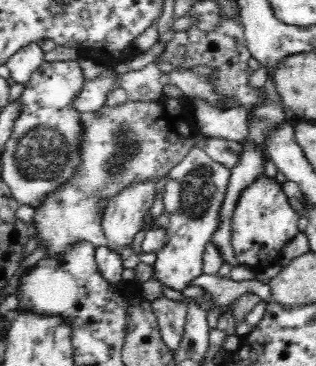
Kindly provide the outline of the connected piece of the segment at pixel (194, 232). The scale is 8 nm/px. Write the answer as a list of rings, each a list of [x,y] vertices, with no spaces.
[[[192,148],[185,159],[171,169],[164,189],[164,208],[170,215],[170,225],[167,228],[169,237],[166,245],[158,249],[153,265],[154,276],[162,285],[175,291],[183,291],[192,285],[191,282],[196,277],[202,275],[202,255],[204,255],[206,243],[213,241],[214,235],[220,229],[222,205],[225,204],[226,196],[229,195],[230,176],[232,176],[232,168],[222,165],[222,162],[214,161],[204,148]]]

